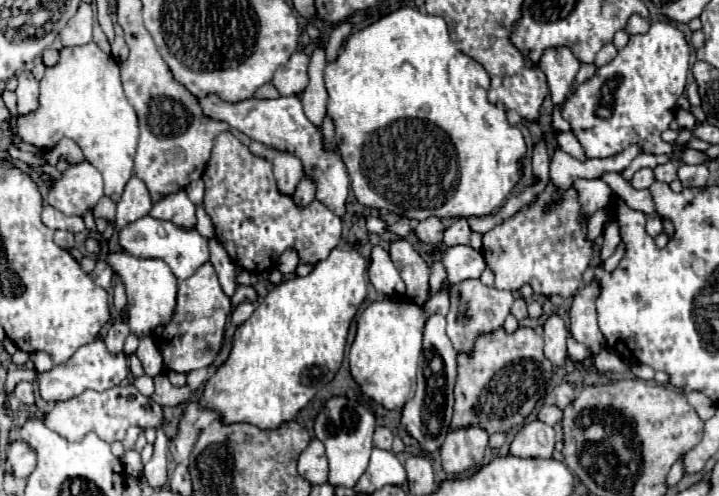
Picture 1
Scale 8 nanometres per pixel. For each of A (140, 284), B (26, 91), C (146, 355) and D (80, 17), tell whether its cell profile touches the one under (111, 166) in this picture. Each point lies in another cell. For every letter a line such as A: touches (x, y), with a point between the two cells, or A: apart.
A: apart
B: touches (38, 102)
C: apart
D: touches (74, 46)

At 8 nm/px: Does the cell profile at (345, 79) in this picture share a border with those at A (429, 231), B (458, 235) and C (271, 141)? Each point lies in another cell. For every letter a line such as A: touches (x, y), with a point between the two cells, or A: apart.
A: touches (430, 216)
B: touches (458, 217)
C: touches (345, 165)

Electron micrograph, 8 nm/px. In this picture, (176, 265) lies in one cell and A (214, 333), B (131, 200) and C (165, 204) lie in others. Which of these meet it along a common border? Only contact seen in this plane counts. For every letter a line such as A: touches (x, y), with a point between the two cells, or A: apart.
A: touches (194, 271)
B: touches (133, 221)
C: touches (170, 222)

